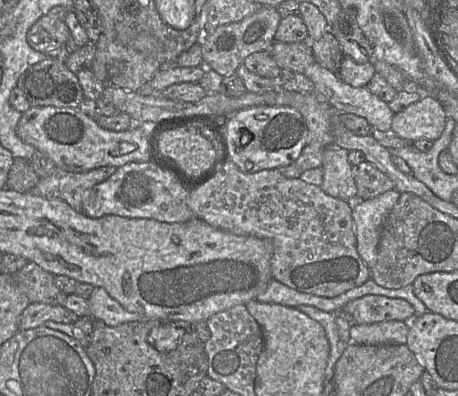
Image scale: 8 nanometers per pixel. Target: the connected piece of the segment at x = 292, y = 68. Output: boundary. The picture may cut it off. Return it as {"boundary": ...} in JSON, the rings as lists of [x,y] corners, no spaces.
{"boundary":[[[274,41],[269,53],[283,72],[304,74],[305,69],[315,62],[310,42]]]}

